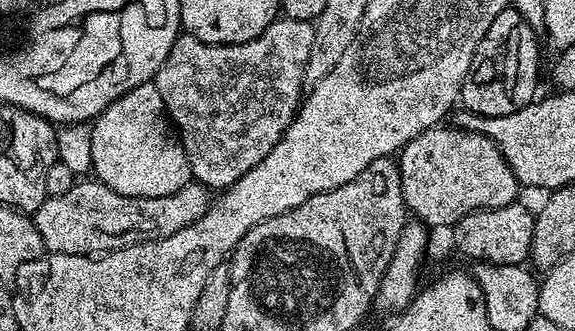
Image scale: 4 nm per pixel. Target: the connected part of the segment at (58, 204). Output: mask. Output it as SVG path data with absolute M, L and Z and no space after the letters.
M98 180L77 181L62 196L49 196L37 208L34 221L44 241L45 251L53 254L99 256L121 246L165 238L194 224L210 207L208 187L193 180L170 196L135 198L122 196Z

